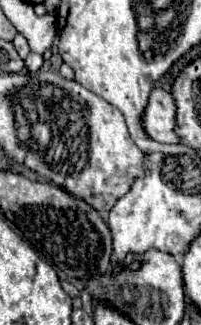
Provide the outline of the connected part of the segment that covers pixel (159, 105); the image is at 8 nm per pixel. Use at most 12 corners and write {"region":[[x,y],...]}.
{"region":[[154,87],[140,117],[142,131],[160,143],[174,135],[174,99]]}

